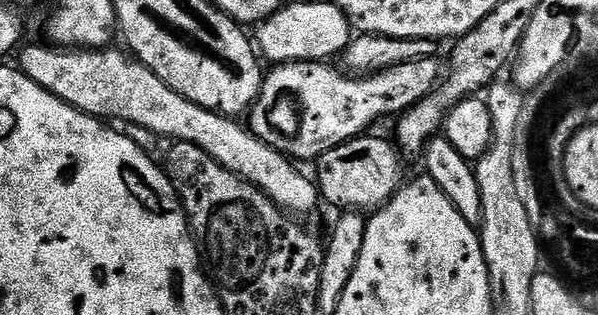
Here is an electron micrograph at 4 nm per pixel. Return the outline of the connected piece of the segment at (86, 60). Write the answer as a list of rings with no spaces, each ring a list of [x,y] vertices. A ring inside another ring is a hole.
[[[54,45],[46,47],[26,47],[21,48],[17,56],[16,63],[22,72],[36,85],[43,87],[48,93],[52,93],[58,99],[62,99],[76,110],[84,112],[86,115],[93,115],[103,121],[114,121],[110,119],[123,119],[126,123],[135,123],[138,127],[143,127],[146,131],[155,131],[158,135],[171,135],[171,140],[180,143],[191,143],[204,153],[208,153],[217,161],[221,167],[228,169],[234,175],[239,175],[241,179],[251,183],[254,187],[259,187],[271,201],[275,203],[283,212],[291,213],[295,211],[298,215],[306,215],[309,211],[314,211],[320,204],[320,192],[318,184],[313,178],[301,175],[297,171],[295,164],[285,155],[281,155],[276,149],[272,149],[264,141],[260,141],[241,122],[233,118],[218,114],[217,111],[209,111],[192,101],[185,99],[180,93],[168,89],[160,77],[156,77],[137,59],[129,54],[114,51],[115,49],[59,49]]]

